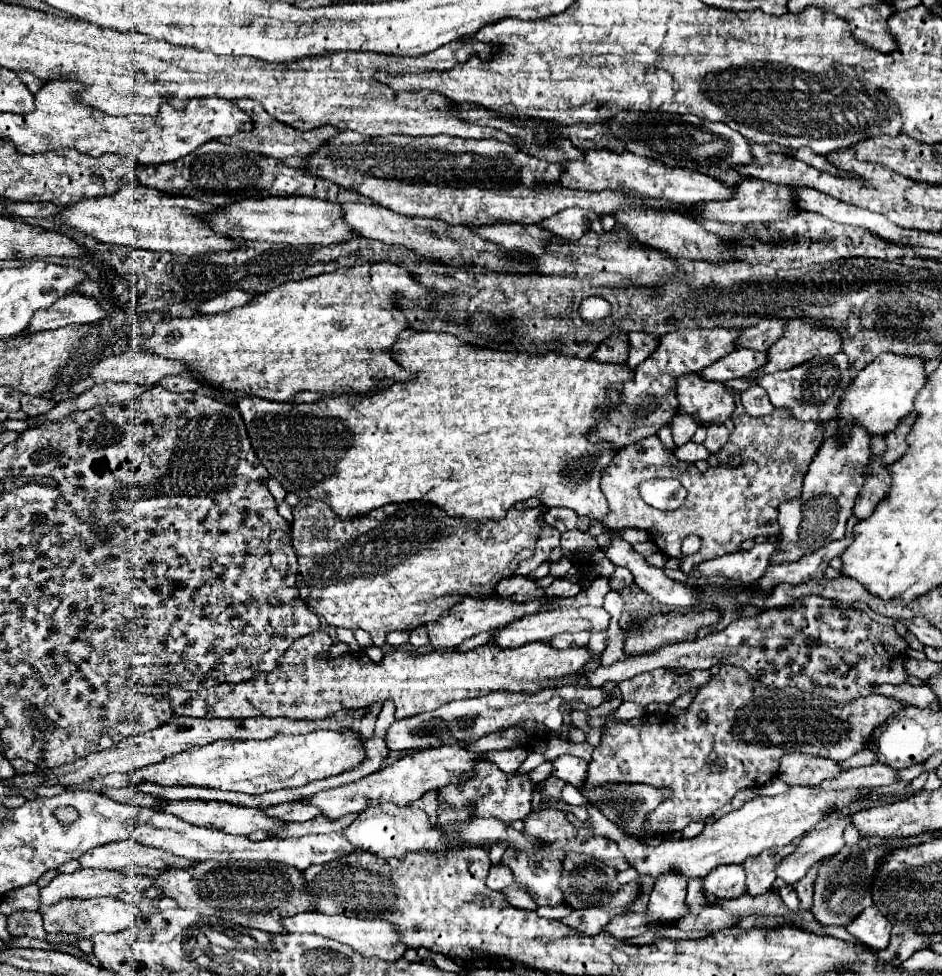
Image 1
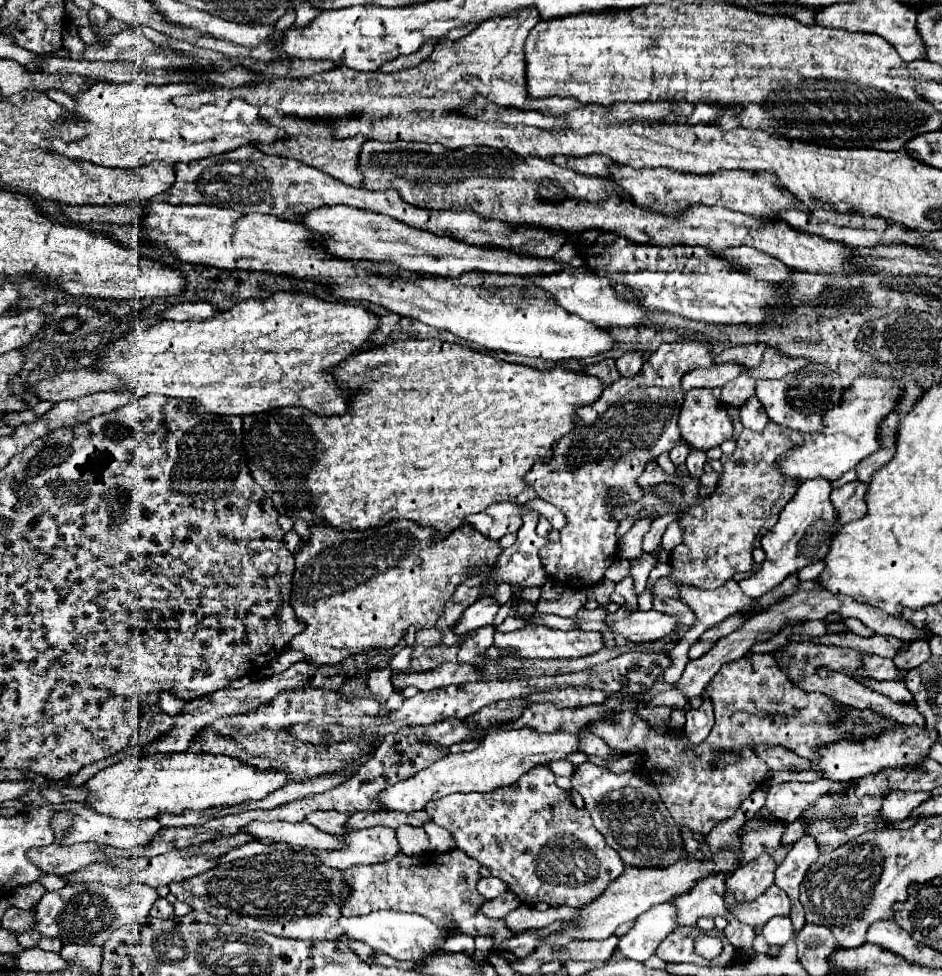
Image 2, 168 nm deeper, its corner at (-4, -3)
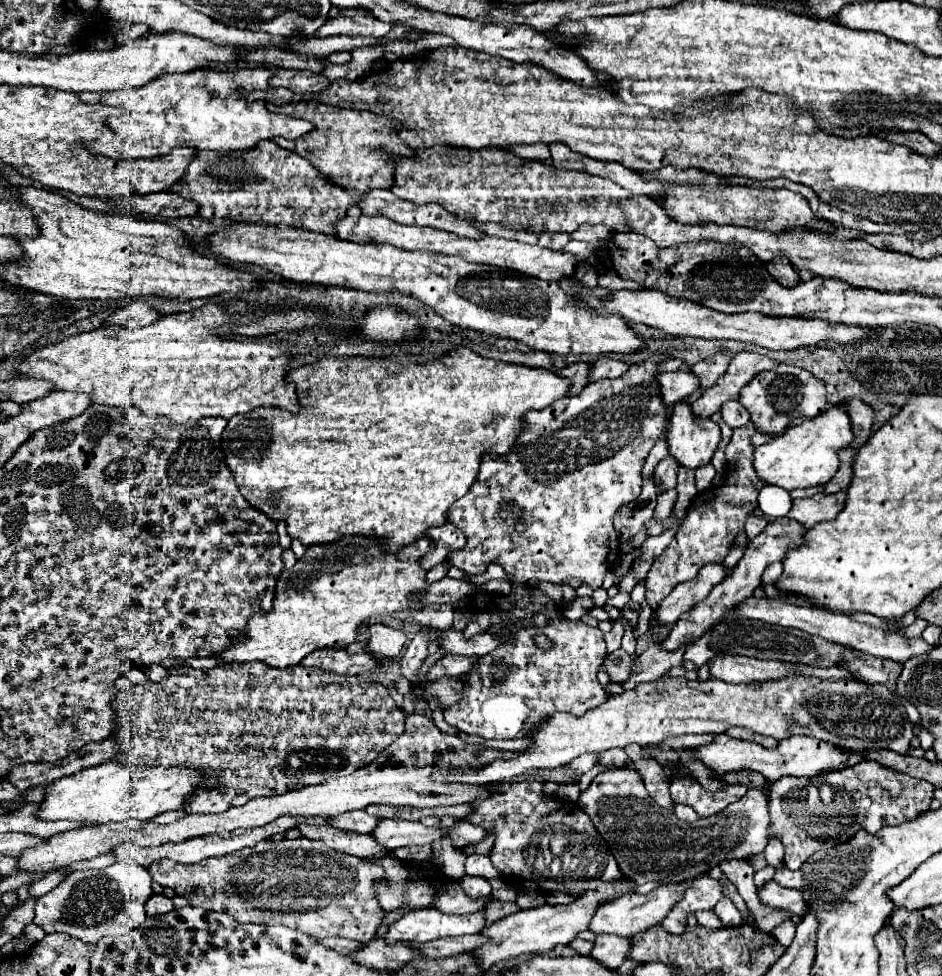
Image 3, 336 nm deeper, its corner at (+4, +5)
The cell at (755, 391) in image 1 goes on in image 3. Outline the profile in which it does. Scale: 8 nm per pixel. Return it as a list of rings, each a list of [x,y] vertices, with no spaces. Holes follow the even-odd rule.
[[[736,400],[726,402],[726,404],[722,406],[720,414],[722,414],[722,420],[724,420],[730,428],[740,428],[740,426],[744,426],[744,424],[750,422],[750,414],[746,414],[746,408],[744,408],[740,402],[736,402]]]

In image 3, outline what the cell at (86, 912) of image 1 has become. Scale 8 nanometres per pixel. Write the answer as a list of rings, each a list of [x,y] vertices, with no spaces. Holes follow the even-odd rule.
[[[118,860],[104,870],[82,870],[66,876],[54,890],[36,900],[34,924],[44,932],[70,934],[96,944],[104,936],[120,936],[144,924],[144,902],[152,896],[150,872],[136,862]]]

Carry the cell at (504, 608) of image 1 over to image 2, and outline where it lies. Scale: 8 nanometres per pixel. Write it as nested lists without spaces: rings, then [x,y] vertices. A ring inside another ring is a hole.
[[[422,628],[422,630],[418,630],[416,632],[416,642],[414,642],[412,656],[414,658],[422,656],[426,650],[438,646],[440,640],[442,640],[442,634],[440,634],[438,628]]]

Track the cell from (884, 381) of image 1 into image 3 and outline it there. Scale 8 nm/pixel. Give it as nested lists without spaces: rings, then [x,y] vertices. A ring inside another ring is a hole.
[[[834,404],[822,412],[820,418],[802,420],[800,424],[788,428],[782,436],[772,438],[764,446],[758,446],[754,452],[754,468],[764,482],[782,486],[786,490],[826,484],[840,466],[838,452],[848,448],[852,440],[854,432],[850,426],[848,410],[844,404]]]

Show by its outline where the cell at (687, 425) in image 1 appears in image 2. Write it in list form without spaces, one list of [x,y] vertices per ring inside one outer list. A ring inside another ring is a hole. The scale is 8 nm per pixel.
[[[680,442],[674,450],[670,450],[670,460],[672,460],[676,466],[680,466],[680,464],[686,462],[688,454],[690,454],[690,448],[686,446],[686,442]]]

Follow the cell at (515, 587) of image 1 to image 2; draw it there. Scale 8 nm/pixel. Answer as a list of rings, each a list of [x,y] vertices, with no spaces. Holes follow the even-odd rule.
[[[486,596],[482,600],[478,600],[476,604],[472,604],[460,618],[460,622],[454,626],[454,634],[466,634],[470,632],[472,628],[482,628],[482,626],[488,626],[492,624],[494,616],[498,612],[498,604]]]

